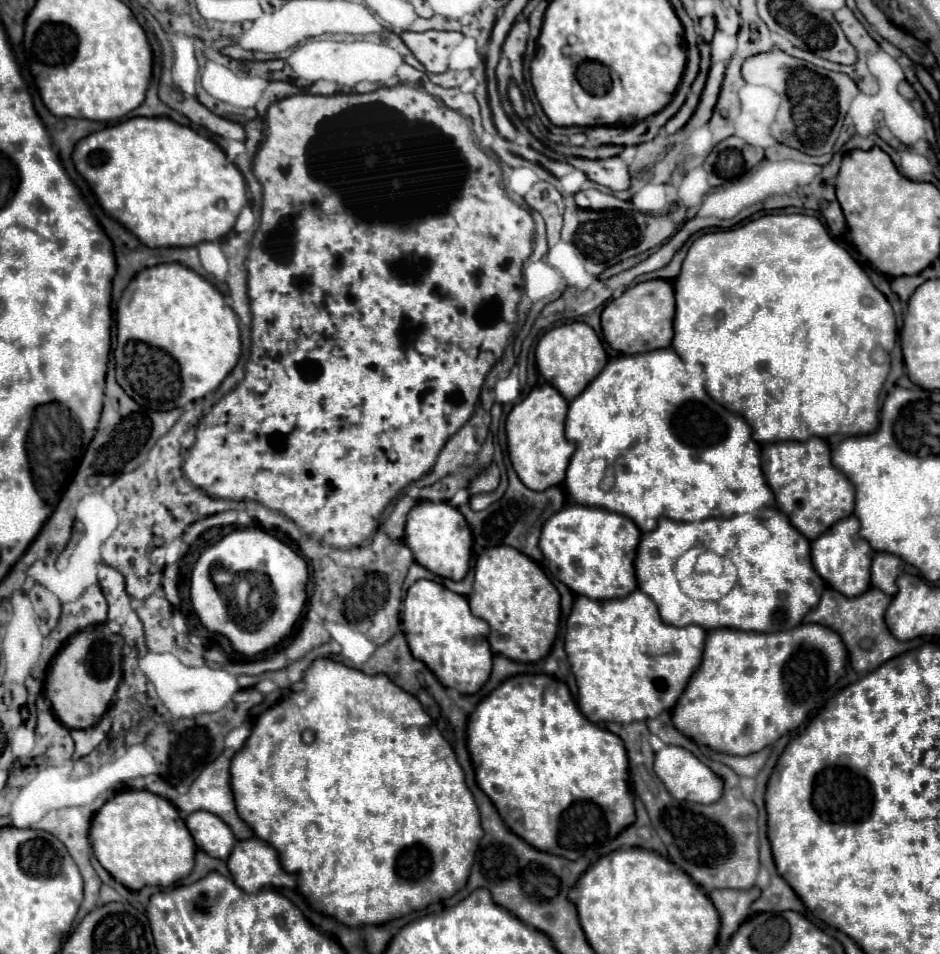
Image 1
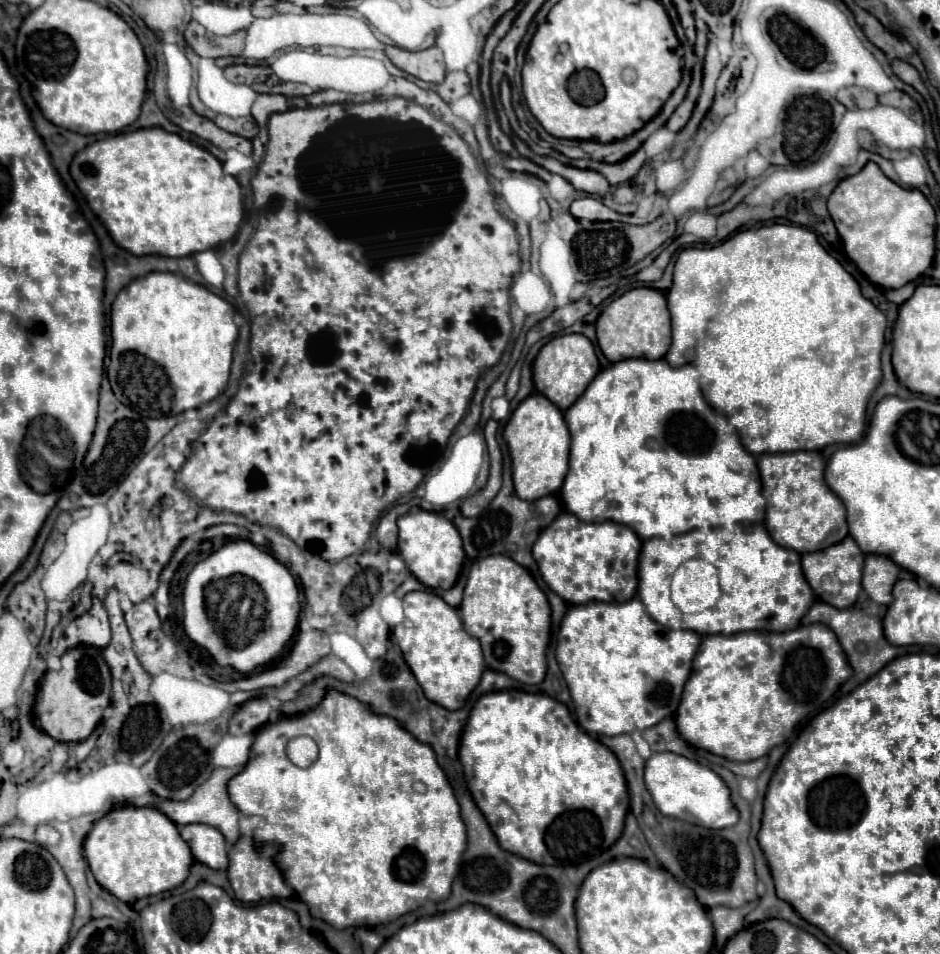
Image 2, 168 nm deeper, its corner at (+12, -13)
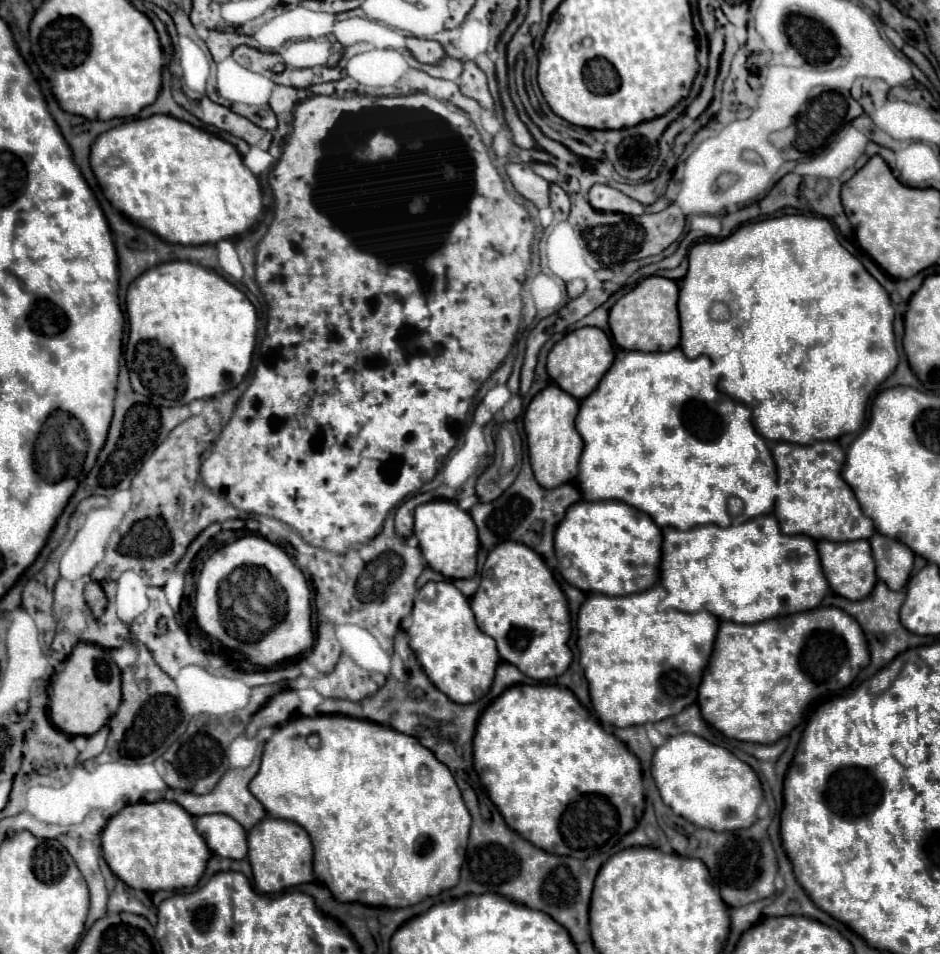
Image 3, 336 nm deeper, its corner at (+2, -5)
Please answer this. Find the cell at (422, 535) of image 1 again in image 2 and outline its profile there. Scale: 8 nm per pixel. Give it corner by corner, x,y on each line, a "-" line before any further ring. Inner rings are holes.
414,510
398,518
398,550
404,558
408,570
430,588
442,588
448,590
454,586
458,572
464,562
464,548
462,538
456,530
456,526
446,520
438,512
426,512
426,510

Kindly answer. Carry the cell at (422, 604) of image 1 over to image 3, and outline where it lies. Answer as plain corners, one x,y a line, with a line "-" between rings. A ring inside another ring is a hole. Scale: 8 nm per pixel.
428,582
418,590
408,636
426,676
452,702
472,704
490,690
500,662
496,642
478,630
468,598
452,582

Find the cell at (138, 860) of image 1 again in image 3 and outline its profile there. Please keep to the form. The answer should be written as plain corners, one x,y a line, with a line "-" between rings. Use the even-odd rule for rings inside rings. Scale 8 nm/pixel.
166,800
132,804
112,816
102,832
102,854
124,884
144,892
196,886
212,856
196,832
194,818
176,802

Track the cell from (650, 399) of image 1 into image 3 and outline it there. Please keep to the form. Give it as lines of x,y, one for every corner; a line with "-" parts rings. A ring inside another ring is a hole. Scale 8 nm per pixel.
674,348
670,352
620,351
616,354
612,368
604,374
602,382
598,384
598,388
588,398
584,398
580,402
580,412
576,416
576,428
578,428
580,436
584,438
584,452
580,458
578,486
580,486
582,496
586,500
620,500
620,502
626,502
626,504
650,514
658,526
674,526
678,530
690,530
700,524
716,524
716,526
742,524
750,518
756,518
760,514
768,514
774,510
776,466
774,466
772,452
770,452
766,440
754,430
748,408
718,392
716,380
712,376
712,362
708,356
698,356
698,358
690,360
684,356
684,352
680,348
-
732,496
740,498
744,504
744,510
738,516
732,516
728,510
728,500

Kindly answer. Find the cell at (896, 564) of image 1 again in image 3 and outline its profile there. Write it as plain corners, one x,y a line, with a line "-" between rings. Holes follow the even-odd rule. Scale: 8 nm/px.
878,532
870,538
870,544
878,578
886,582
890,590
902,590
912,572
914,552
906,544

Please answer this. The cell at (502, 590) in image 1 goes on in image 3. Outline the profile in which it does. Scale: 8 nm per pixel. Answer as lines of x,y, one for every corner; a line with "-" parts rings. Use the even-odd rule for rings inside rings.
520,542
498,544
488,554
480,588
470,604
480,630
496,640
502,660
514,664
522,674
534,680
550,680
568,670
572,662
572,650
566,646
572,634
568,604
540,554
-
550,602
558,604
550,608
-
548,628
550,632
546,632

